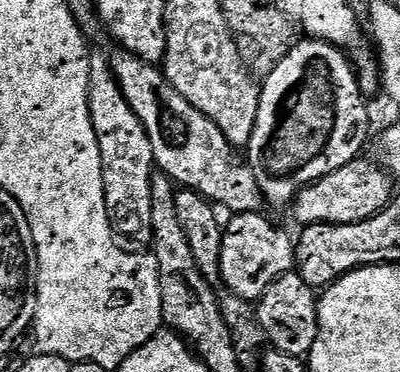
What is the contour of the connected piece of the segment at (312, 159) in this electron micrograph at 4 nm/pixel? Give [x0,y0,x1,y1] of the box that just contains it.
[247,38,369,207]

